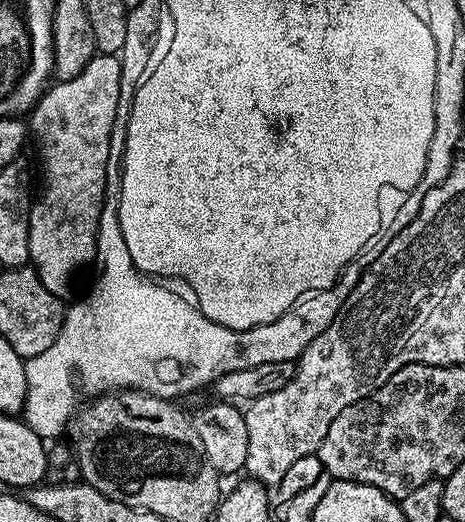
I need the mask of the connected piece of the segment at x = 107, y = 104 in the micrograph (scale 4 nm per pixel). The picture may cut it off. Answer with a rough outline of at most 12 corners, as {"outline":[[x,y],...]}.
{"outline":[[121,58],[50,84],[29,260],[69,299],[94,264]]}

